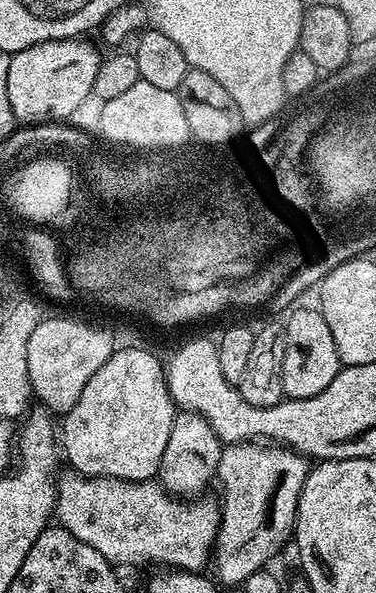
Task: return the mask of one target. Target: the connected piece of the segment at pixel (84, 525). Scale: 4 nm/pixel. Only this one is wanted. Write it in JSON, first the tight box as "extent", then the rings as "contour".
{"extent":[55,469,221,573],"contour":[[[65,469],[60,472],[57,481],[55,519],[60,526],[75,533],[79,541],[87,541],[91,549],[103,553],[103,557],[118,568],[141,567],[144,563],[153,562],[169,569],[201,573],[210,566],[211,552],[221,524],[220,502],[216,498],[205,498],[182,501],[170,495],[157,481],[132,483],[126,479],[91,479],[78,471]]]}

